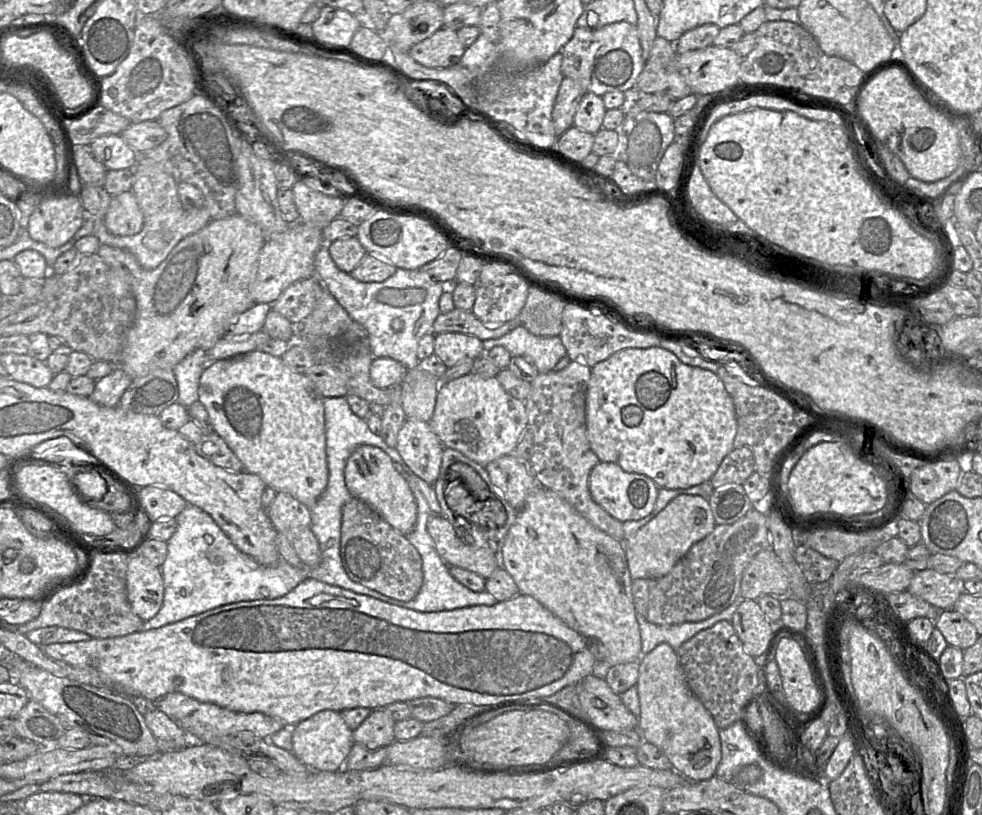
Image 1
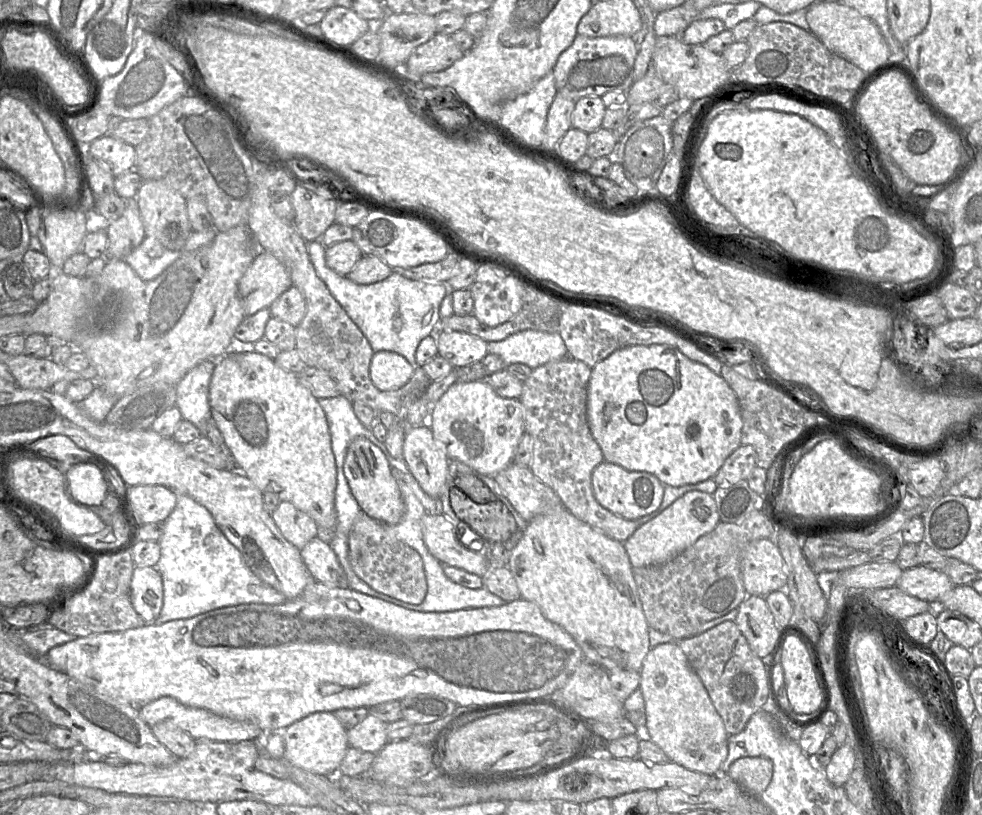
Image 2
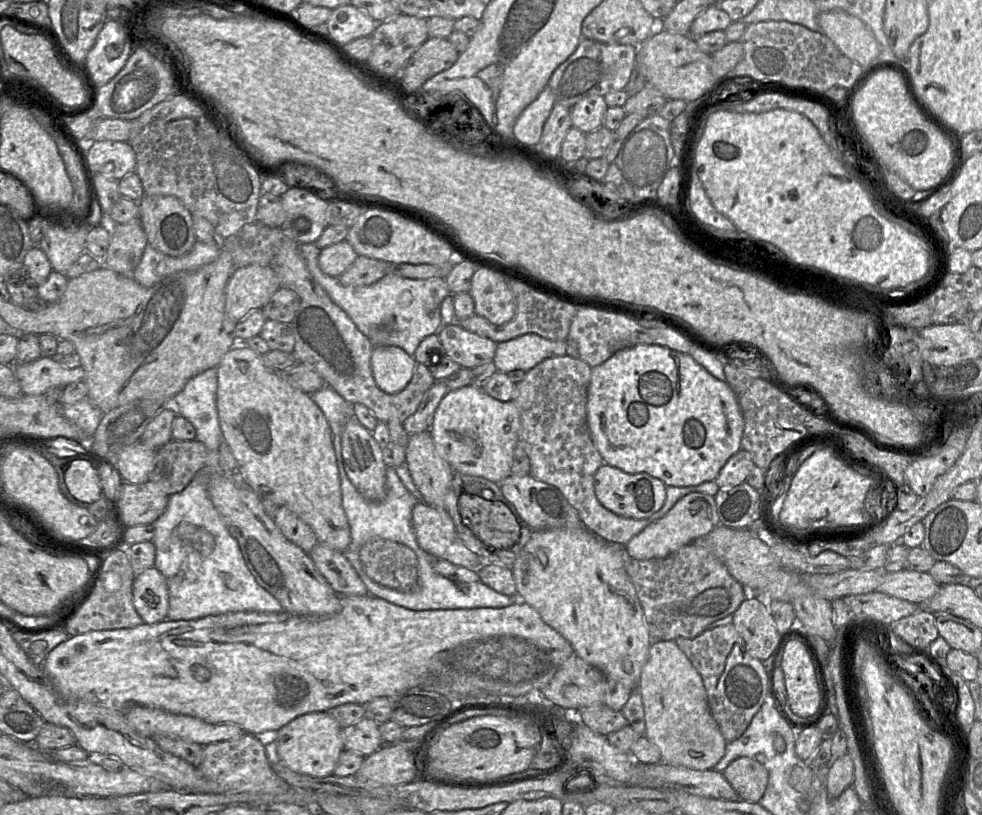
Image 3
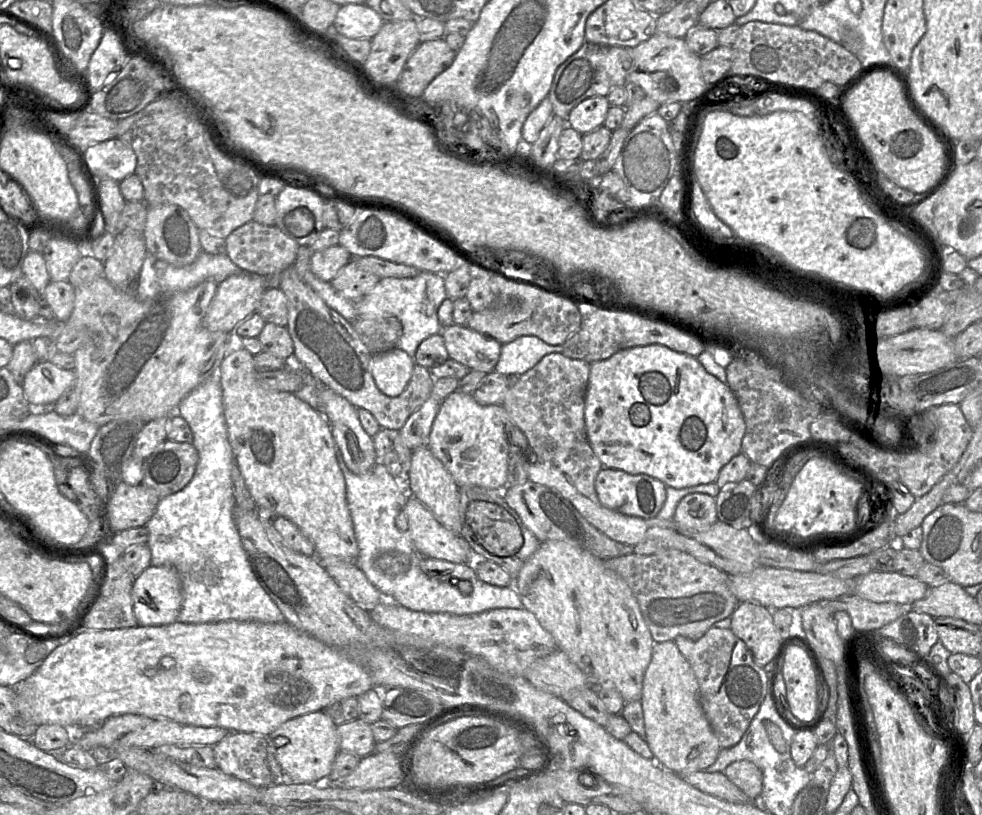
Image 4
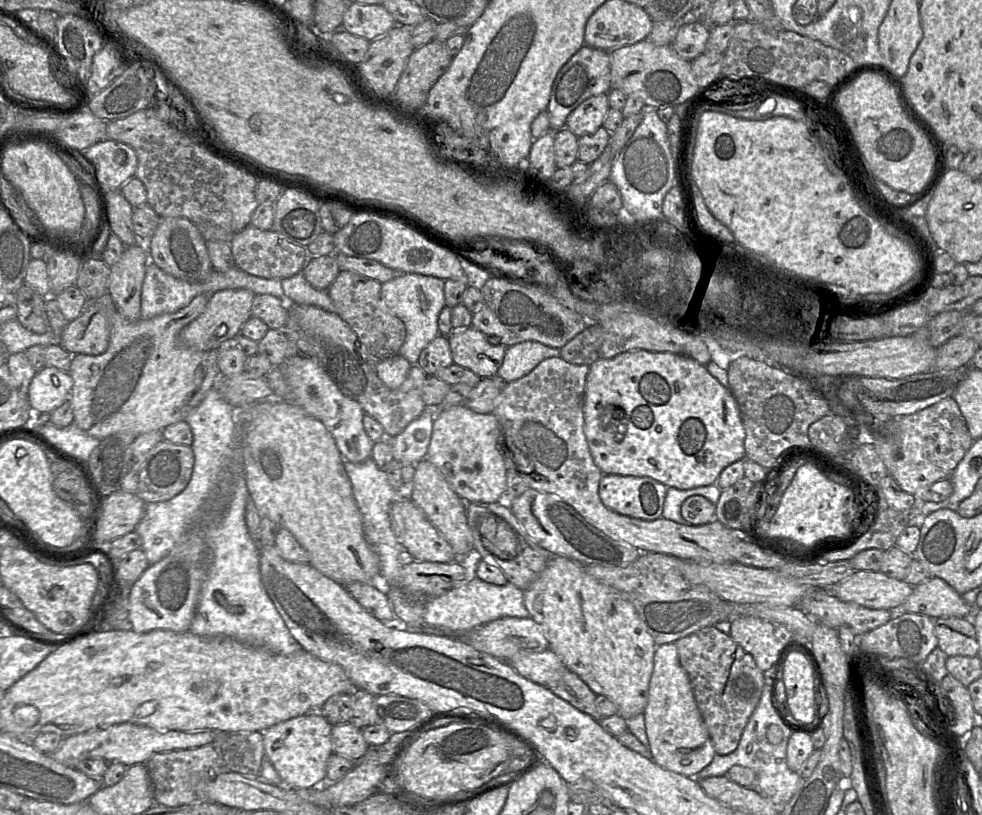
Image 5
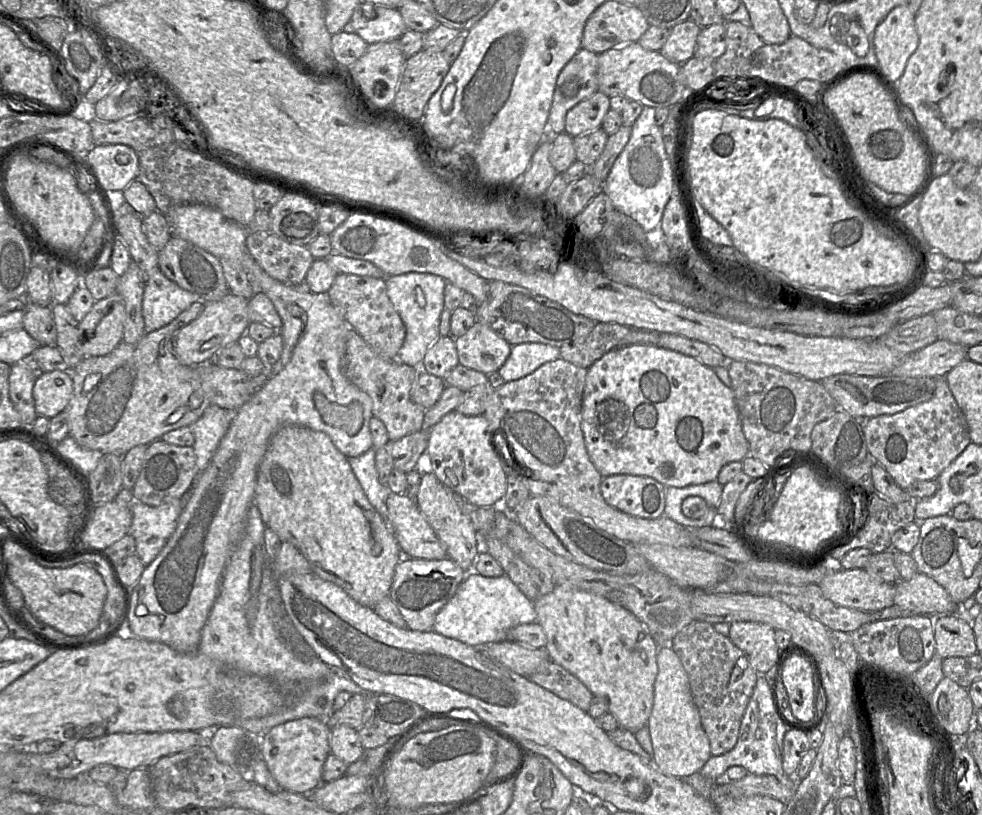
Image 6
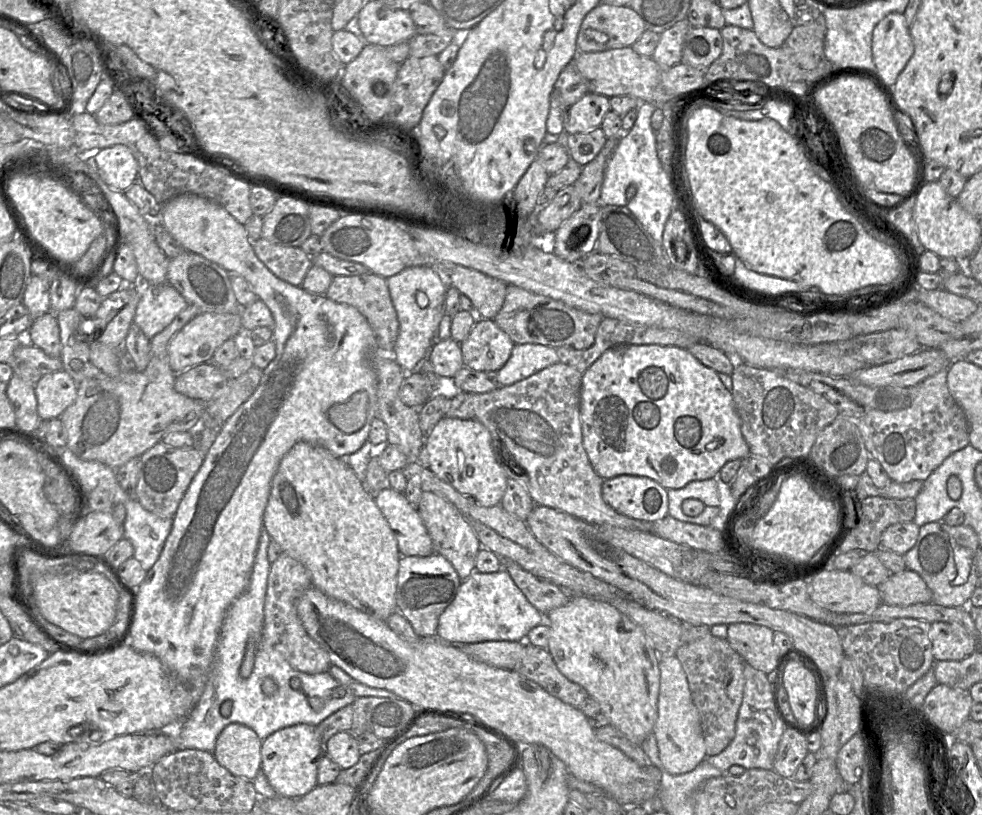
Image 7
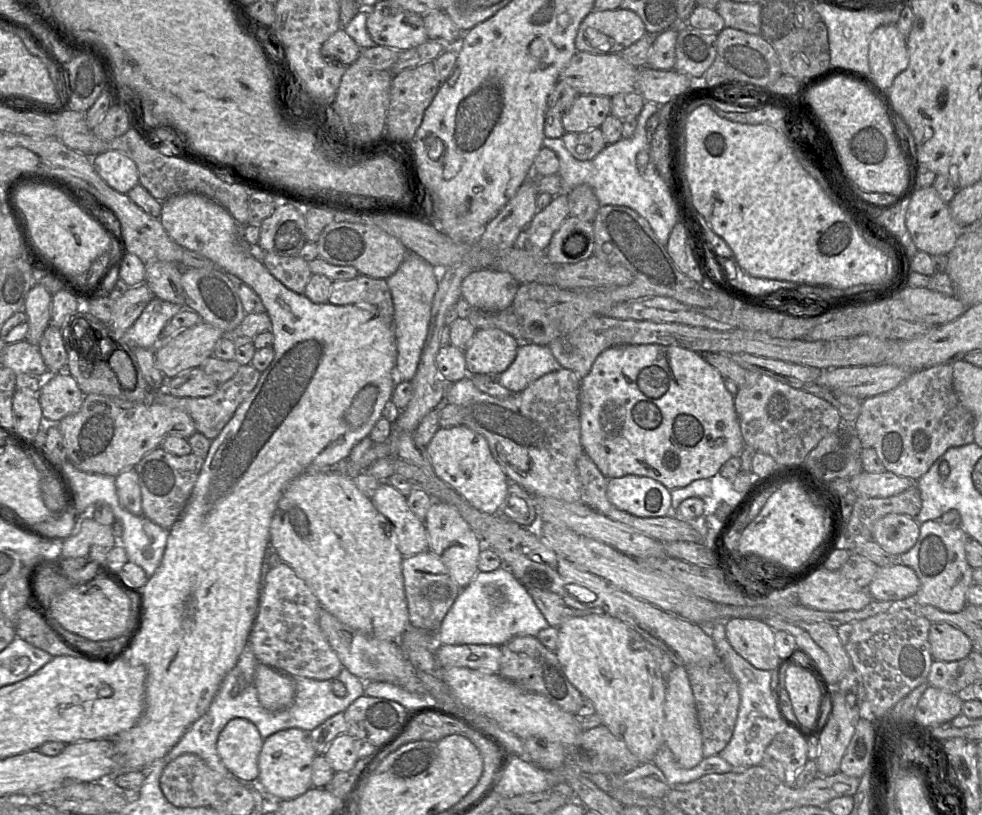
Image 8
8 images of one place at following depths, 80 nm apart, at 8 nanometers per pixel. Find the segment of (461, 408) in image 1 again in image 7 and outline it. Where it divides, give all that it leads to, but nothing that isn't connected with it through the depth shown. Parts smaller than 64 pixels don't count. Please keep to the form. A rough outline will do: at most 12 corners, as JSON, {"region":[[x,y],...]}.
{"region":[[443,417],[426,465],[484,507],[506,491],[503,461],[476,419]]}

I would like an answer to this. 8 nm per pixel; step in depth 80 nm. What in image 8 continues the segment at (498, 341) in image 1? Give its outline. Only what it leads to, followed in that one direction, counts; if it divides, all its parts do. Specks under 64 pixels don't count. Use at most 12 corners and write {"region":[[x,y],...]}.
{"region":[[520,344],[497,383],[517,394],[561,368],[548,346]]}

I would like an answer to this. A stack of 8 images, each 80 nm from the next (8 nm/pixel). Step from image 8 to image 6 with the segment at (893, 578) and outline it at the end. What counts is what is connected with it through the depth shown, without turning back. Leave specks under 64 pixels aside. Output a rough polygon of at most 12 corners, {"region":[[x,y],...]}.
{"region":[[928,575],[895,584],[894,604],[938,617],[958,605]]}

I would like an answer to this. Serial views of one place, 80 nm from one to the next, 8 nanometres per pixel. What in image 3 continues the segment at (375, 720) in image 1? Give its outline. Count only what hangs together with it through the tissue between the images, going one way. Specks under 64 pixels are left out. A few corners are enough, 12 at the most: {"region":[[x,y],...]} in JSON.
{"region":[[362,718],[342,729],[344,747],[364,757],[384,743],[379,724]]}

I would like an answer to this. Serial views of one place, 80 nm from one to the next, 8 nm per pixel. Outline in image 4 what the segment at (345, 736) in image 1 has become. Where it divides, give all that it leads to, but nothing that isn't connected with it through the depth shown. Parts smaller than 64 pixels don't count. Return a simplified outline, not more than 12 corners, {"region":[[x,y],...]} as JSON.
{"region":[[324,711],[268,735],[285,779],[325,782],[340,751]]}

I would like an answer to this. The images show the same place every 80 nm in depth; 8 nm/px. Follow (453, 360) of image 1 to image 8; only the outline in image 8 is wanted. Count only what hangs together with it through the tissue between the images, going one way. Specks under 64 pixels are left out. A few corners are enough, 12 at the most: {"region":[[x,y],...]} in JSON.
{"region":[[476,330],[468,375],[500,375],[519,345],[502,330]]}

